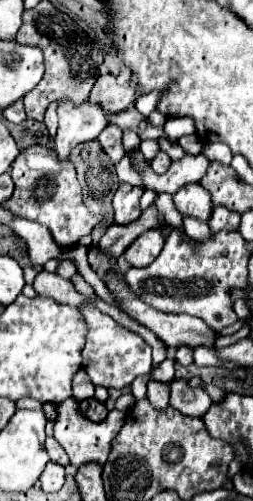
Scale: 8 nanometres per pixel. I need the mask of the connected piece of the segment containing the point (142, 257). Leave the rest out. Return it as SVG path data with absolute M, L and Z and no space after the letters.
M150 229L146 233L142 233L124 253L126 261L132 267L146 267L150 265L162 251L166 241L166 235L160 229Z

